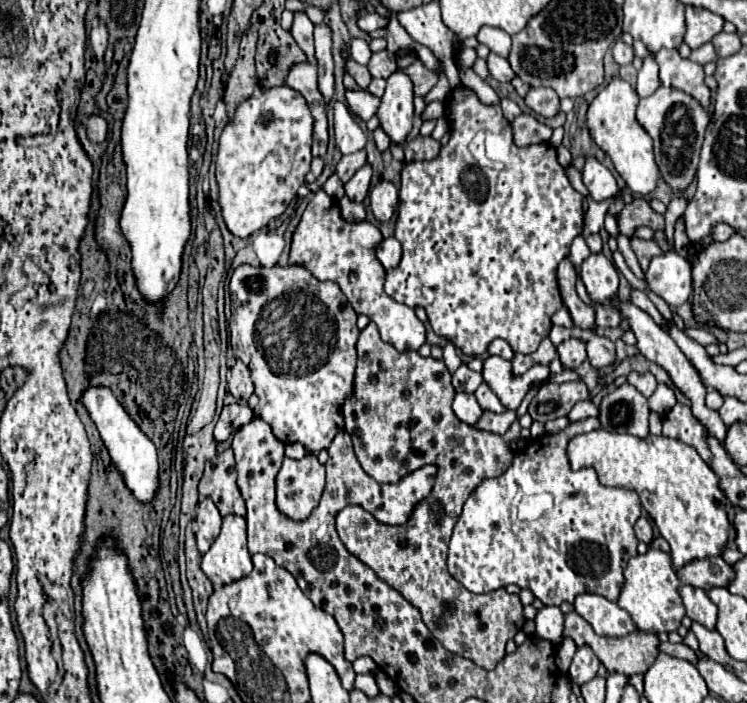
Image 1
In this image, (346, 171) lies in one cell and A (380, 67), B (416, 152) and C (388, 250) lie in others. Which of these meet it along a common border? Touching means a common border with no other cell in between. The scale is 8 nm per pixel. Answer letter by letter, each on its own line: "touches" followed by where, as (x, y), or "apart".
A: apart
B: apart
C: apart

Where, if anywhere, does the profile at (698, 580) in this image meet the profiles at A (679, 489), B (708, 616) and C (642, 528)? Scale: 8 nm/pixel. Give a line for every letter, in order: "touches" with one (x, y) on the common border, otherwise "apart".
A: touches (699, 559)
B: touches (694, 587)
C: apart

